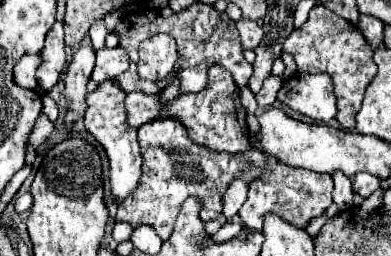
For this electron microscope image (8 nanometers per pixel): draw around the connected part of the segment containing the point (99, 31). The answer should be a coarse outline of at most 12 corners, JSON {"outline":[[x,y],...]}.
{"outline":[[103,18],[95,20],[89,36],[95,50],[103,48],[107,36]]}

